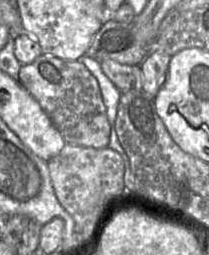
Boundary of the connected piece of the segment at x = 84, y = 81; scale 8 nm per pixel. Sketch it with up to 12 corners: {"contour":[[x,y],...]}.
{"contour":[[42,53],[18,81],[66,143],[108,147],[99,84]]}

